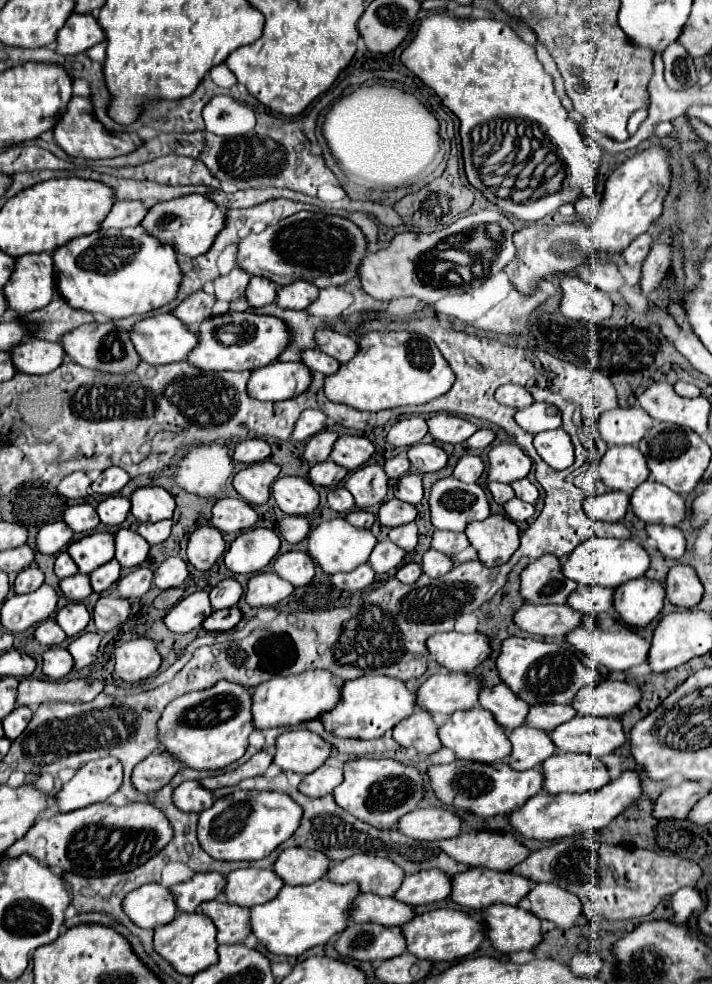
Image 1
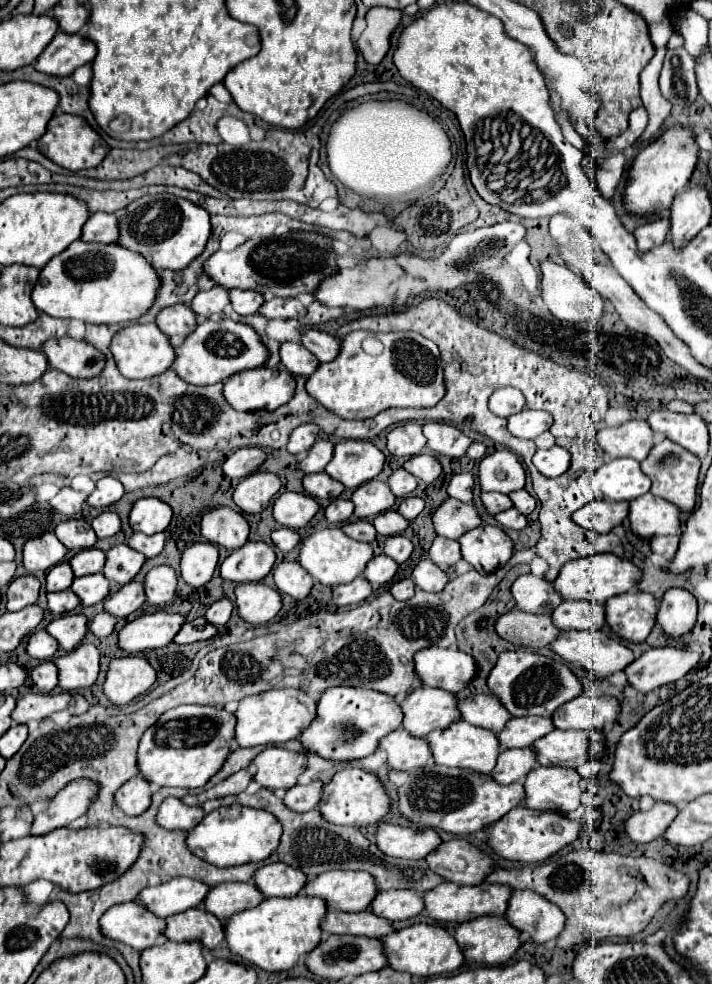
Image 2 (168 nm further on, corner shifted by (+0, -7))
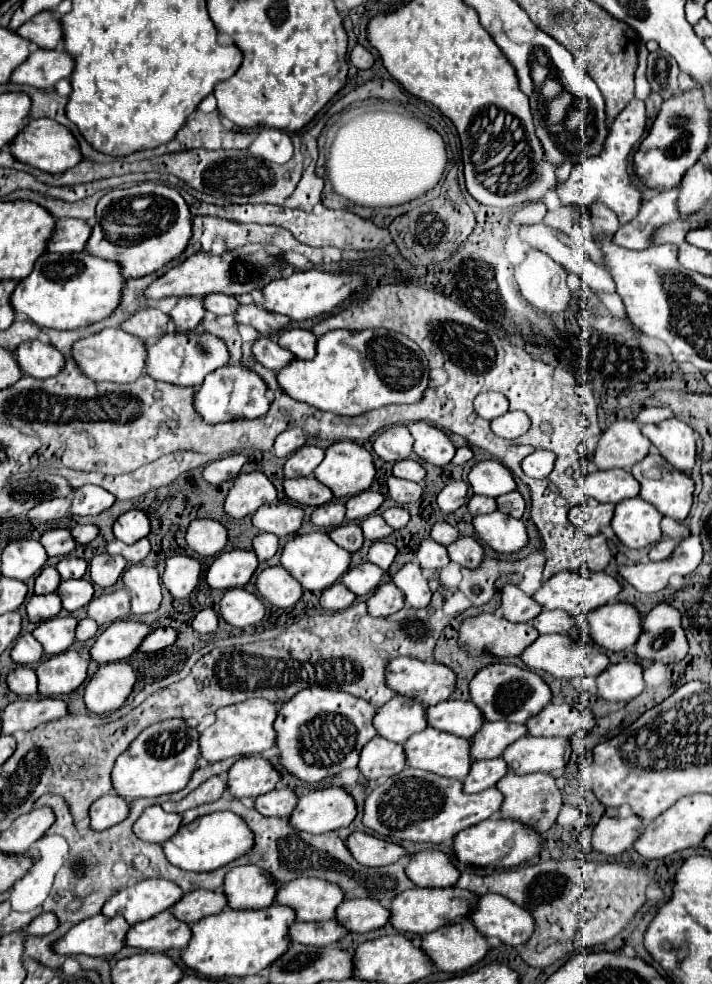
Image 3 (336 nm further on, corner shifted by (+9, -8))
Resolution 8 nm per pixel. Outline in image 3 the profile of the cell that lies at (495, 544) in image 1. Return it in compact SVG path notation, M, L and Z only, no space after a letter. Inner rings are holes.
M458 537L448 545L448 555L460 567L476 569L484 561L484 547L474 537Z

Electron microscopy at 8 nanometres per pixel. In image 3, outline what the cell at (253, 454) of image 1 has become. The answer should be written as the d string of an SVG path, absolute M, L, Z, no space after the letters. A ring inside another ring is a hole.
M228 455L228 457L222 457L214 463L210 463L206 469L204 469L204 479L212 485L218 485L222 481L230 481L234 477L238 477L242 465L246 463L246 457L244 455Z

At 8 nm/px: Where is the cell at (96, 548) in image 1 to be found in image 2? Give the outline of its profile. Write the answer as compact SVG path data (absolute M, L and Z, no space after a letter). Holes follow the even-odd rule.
M89 548L89 550L77 552L77 554L69 560L69 564L71 564L75 576L89 576L89 574L101 572L101 568L103 568L103 558L105 558L105 552L101 552L101 550L97 550L97 548Z

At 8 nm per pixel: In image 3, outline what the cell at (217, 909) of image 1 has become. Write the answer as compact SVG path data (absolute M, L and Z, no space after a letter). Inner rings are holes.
M162 911L156 917L136 923L126 935L126 945L142 951L186 949L190 943L190 925L178 921L172 911Z

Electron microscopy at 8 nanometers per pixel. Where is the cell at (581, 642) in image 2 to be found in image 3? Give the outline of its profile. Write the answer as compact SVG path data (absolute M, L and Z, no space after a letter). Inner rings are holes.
M540 635L530 647L526 647L526 651L522 653L522 661L530 669L536 669L536 671L542 669L560 679L574 679L578 675L600 675L610 663L608 655L600 653L594 645L590 643L580 645L570 635Z

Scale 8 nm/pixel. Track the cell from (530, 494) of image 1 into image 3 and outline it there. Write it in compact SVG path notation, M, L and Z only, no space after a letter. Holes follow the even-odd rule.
M518 491L496 497L496 503L498 503L498 511L502 511L514 519L520 519L524 513L524 499Z

